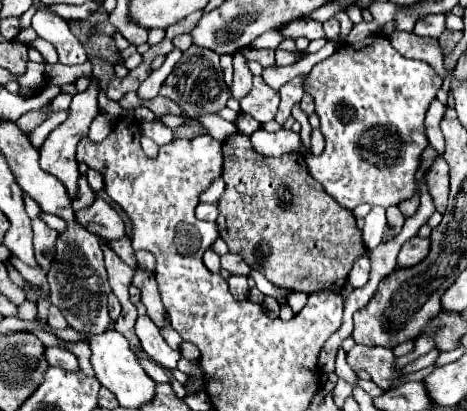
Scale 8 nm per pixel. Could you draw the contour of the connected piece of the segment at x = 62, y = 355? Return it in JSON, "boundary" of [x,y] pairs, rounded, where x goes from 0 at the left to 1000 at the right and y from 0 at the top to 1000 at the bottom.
{"boundary":[[[107,842],[107,847],[94,852],[94,871],[103,876],[107,891],[137,891],[137,900],[167,900],[163,866],[141,847]]]}

